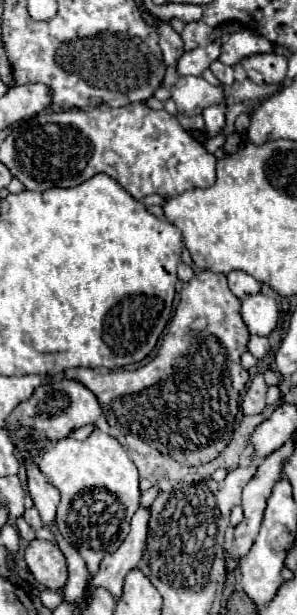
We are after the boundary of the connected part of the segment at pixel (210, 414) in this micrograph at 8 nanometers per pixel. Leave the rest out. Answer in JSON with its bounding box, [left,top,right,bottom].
[66,271,250,465]

